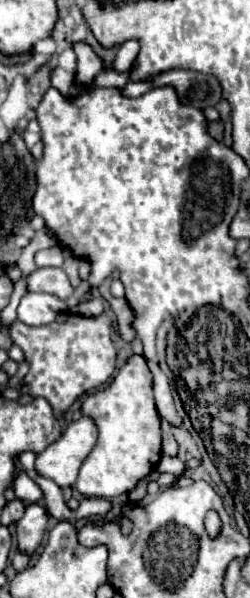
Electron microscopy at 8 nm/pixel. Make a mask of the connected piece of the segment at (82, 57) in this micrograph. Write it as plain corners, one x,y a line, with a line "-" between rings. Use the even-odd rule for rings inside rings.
79,42
73,44
73,50
79,54
79,66
77,66
77,82
81,84
89,84
93,80
91,74
97,74
103,70
103,64
99,60
99,56
95,54
92,48
87,44

